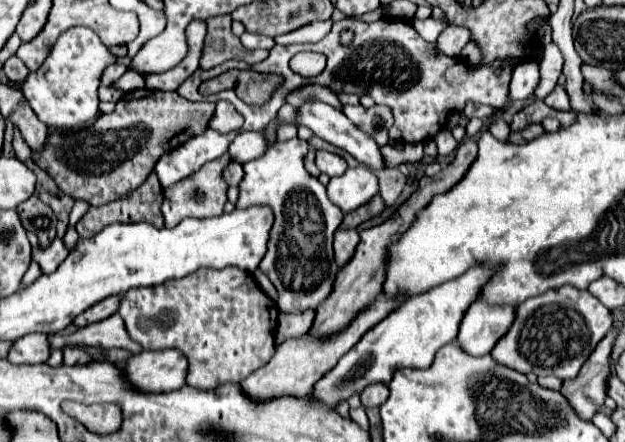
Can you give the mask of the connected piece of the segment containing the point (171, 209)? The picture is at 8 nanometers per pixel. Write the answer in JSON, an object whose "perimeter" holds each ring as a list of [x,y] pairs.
{"perimeter":[[[224,153],[222,157],[208,161],[198,173],[192,177],[186,177],[184,181],[178,181],[176,185],[164,189],[164,203],[162,203],[162,213],[166,219],[166,225],[178,225],[186,217],[196,217],[196,219],[206,219],[206,217],[218,217],[222,213],[222,207],[226,203],[226,189],[228,185],[222,179],[222,171],[228,165],[230,155]]]}

